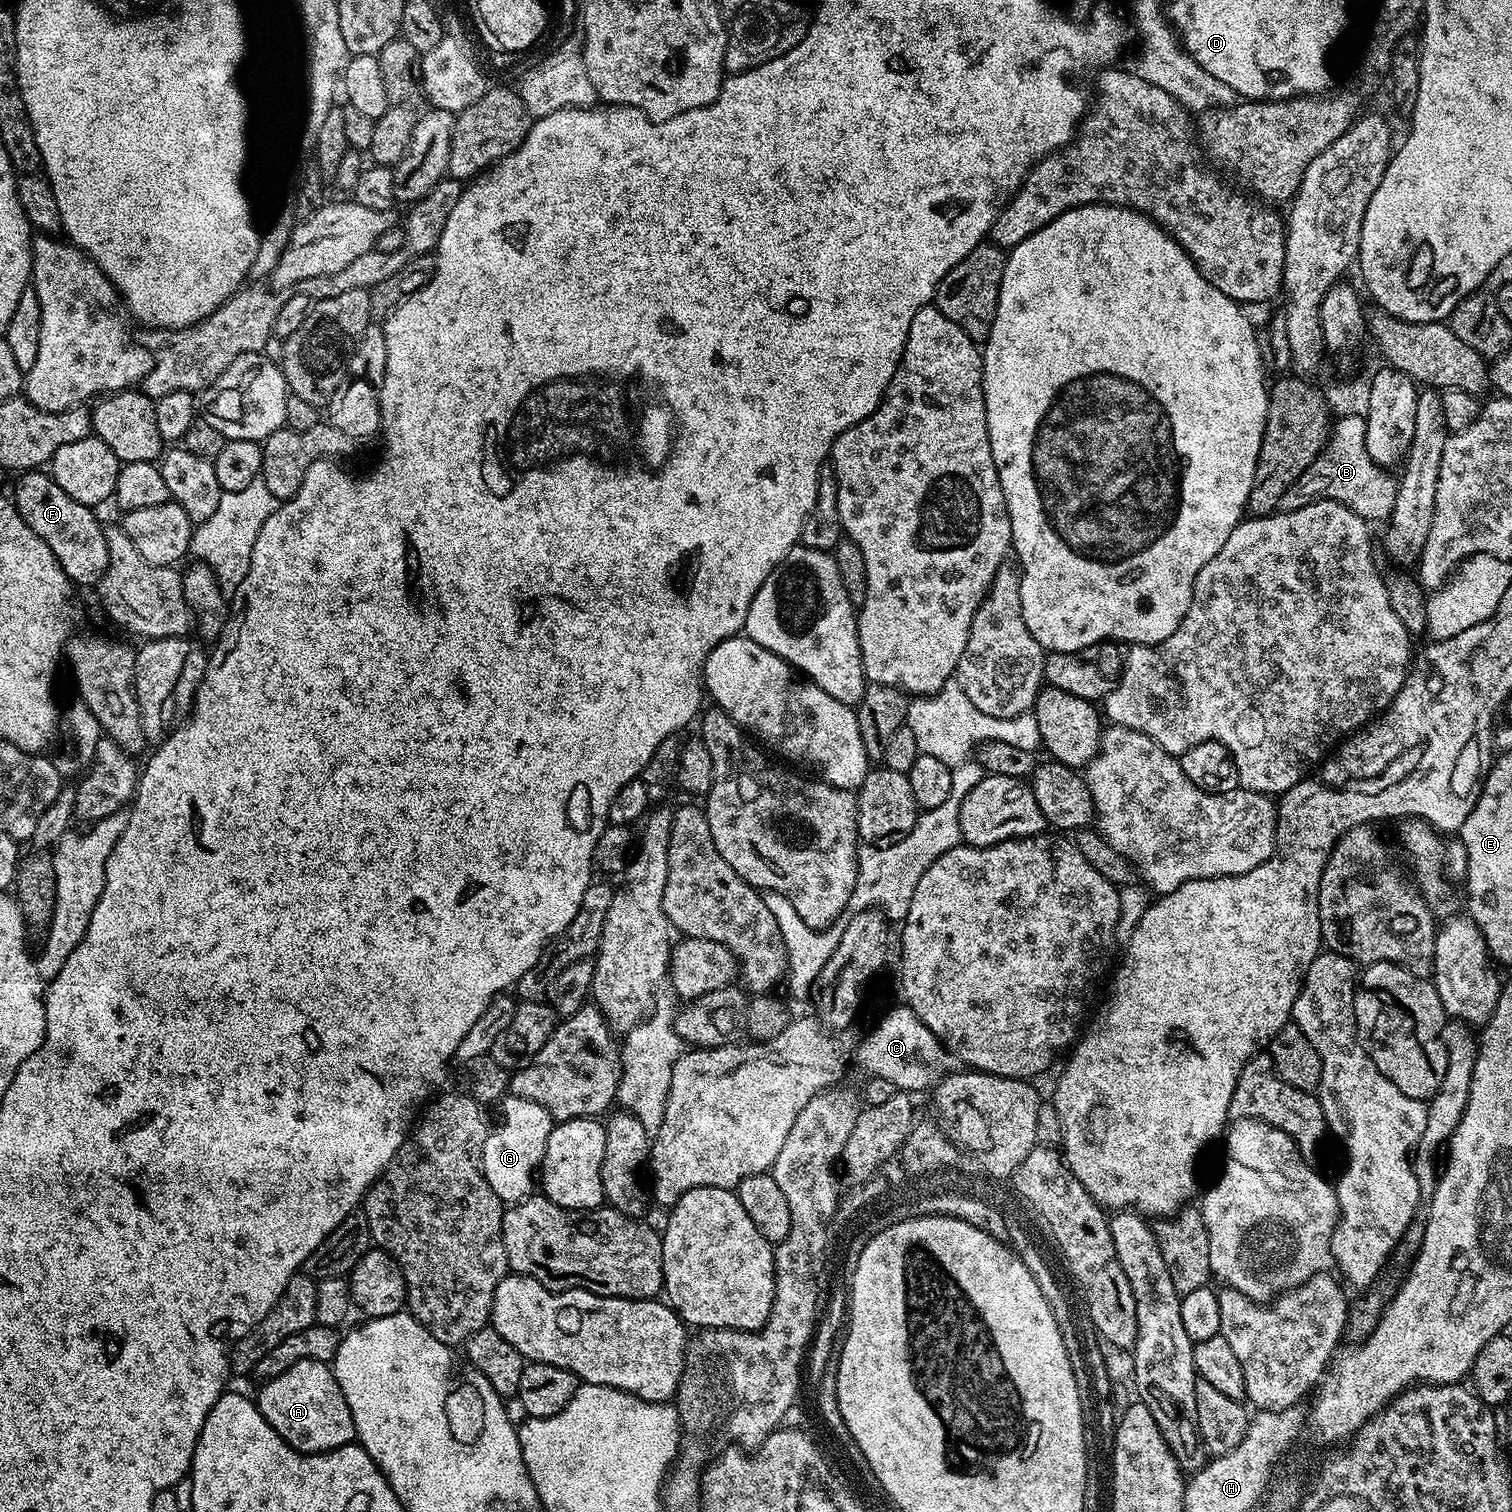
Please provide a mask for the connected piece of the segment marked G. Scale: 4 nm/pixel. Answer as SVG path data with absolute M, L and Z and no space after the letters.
M511 1094L499 1101L499 1108L500 1125L497 1128L495 1125L489 1131L480 1166L484 1169L484 1177L490 1190L494 1190L494 1194L498 1194L505 1205L511 1206L533 1195L532 1183L537 1183L538 1169L544 1162L546 1142L552 1133L554 1121L545 1108L538 1106L538 1102L530 1102Z

